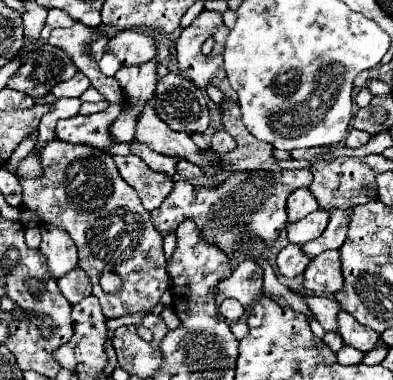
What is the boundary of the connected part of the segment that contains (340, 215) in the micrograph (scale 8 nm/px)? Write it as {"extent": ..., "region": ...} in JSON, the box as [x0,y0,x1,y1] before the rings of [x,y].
{"extent":[302,209,352,257],"region":[[[328,209],[328,213],[330,213],[330,221],[328,221],[328,227],[324,229],[324,233],[318,239],[312,239],[302,245],[302,249],[308,257],[316,257],[328,249],[340,249],[340,245],[346,239],[352,209]]]}

